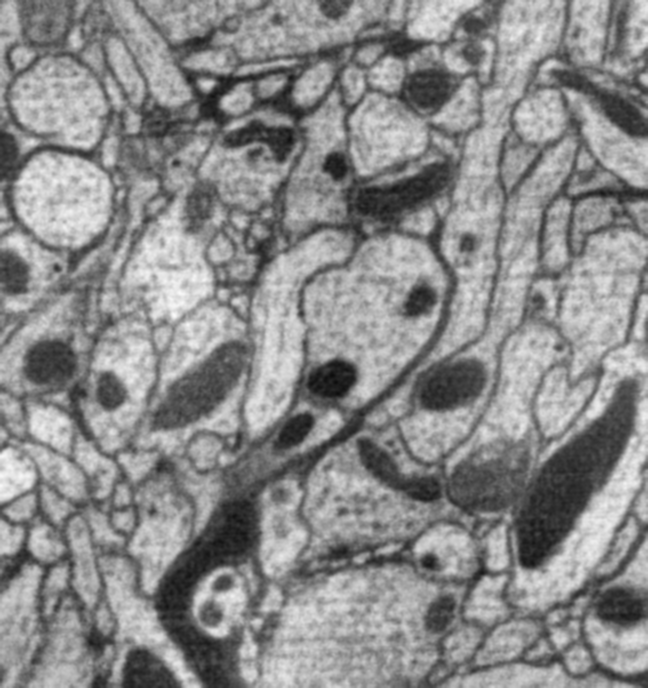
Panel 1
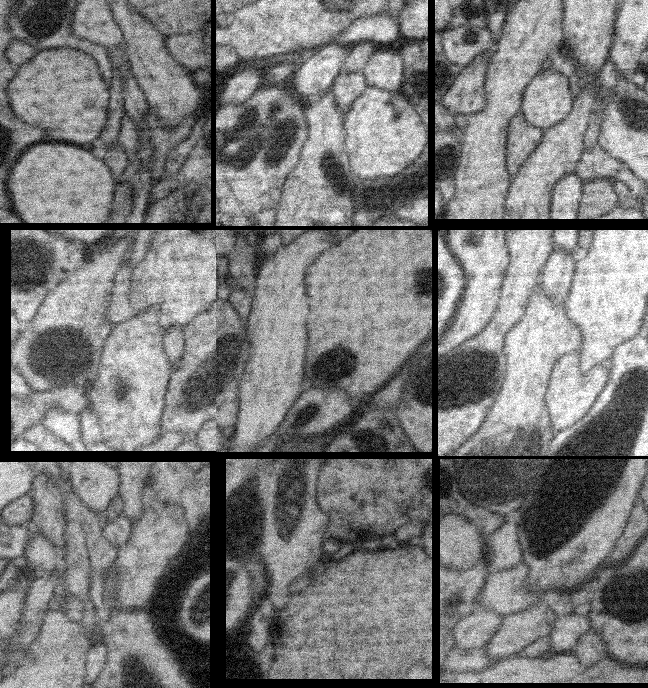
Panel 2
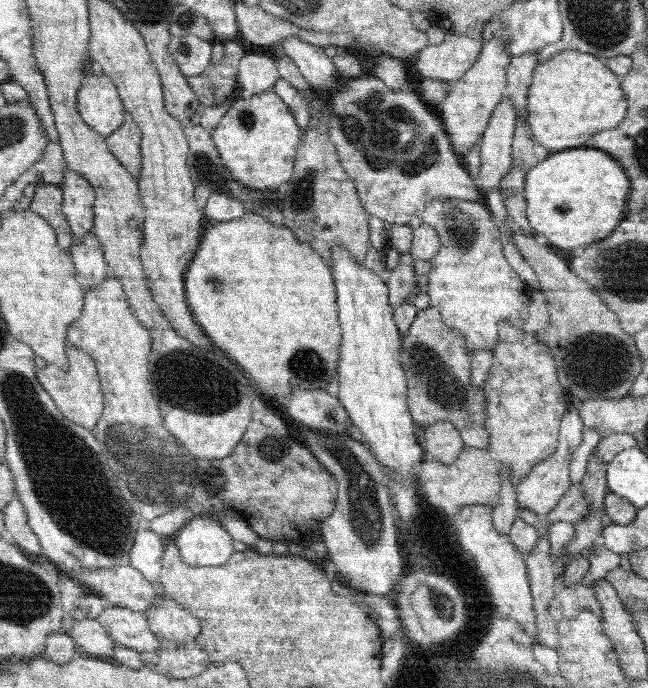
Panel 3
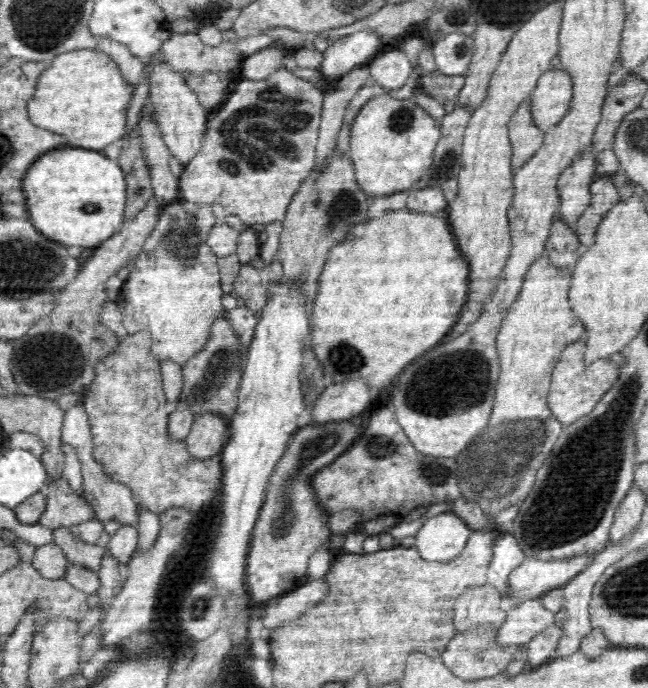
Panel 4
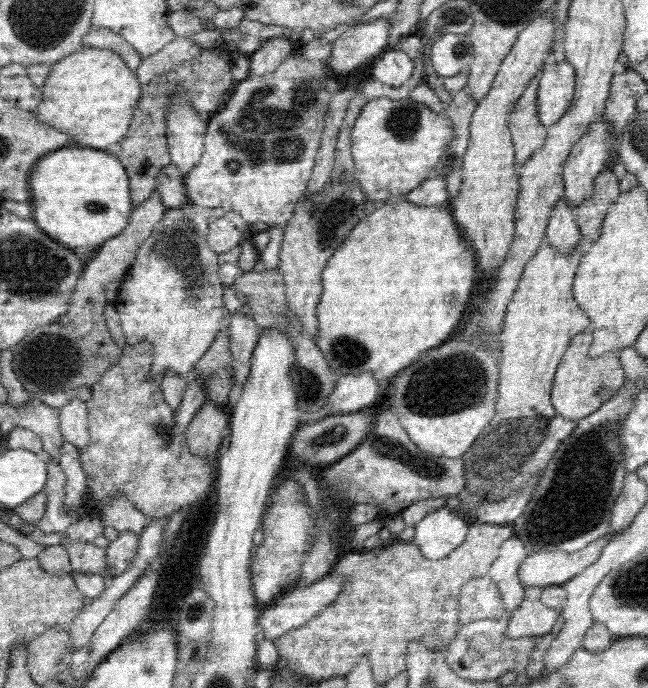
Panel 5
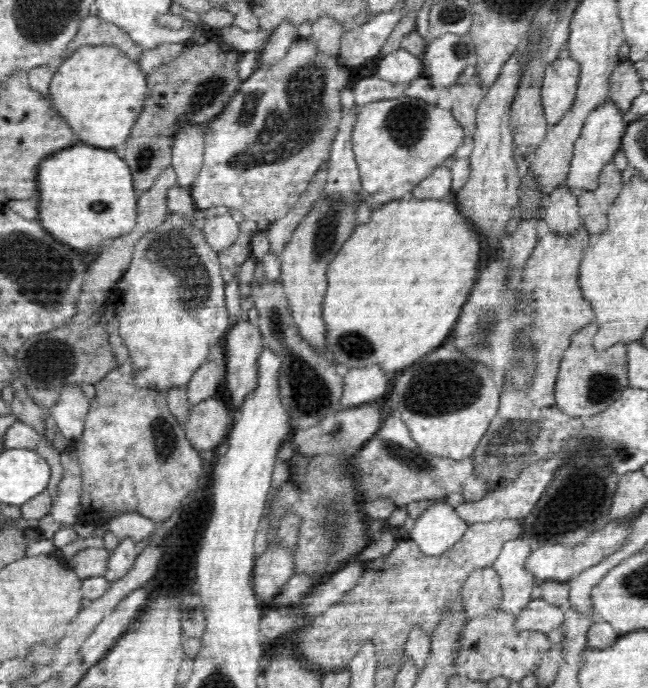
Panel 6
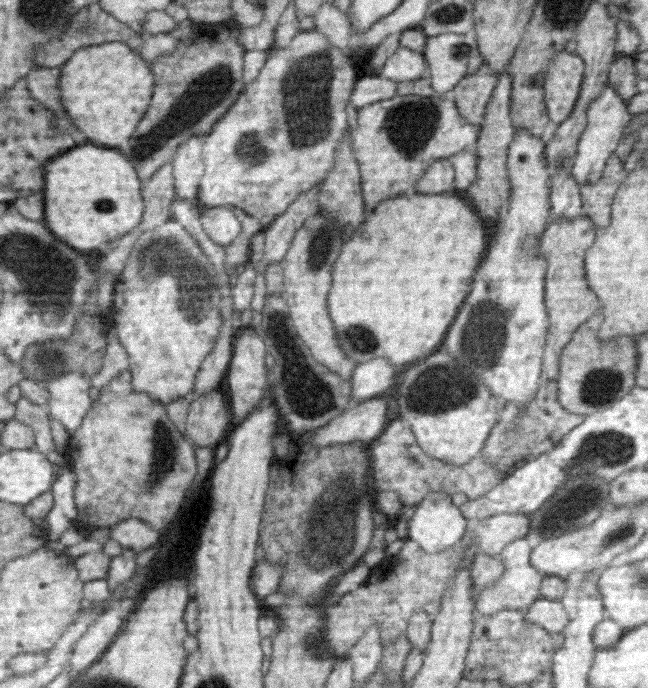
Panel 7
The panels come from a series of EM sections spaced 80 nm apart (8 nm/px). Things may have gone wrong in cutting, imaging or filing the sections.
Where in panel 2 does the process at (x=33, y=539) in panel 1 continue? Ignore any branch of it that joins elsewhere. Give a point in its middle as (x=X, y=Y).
(x=49, y=558)

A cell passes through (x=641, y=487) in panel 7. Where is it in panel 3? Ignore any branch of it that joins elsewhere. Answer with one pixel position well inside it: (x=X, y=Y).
(x=14, y=517)

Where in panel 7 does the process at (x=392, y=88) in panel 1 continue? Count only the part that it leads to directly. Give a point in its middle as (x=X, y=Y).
(x=405, y=65)

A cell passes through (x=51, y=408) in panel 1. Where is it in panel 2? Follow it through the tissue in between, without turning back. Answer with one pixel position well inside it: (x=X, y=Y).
(x=67, y=425)

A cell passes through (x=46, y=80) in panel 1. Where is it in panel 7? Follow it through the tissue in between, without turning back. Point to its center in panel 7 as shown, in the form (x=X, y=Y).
(x=105, y=89)

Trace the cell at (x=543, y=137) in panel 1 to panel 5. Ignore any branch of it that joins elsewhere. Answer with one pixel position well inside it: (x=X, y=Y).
(x=556, y=89)

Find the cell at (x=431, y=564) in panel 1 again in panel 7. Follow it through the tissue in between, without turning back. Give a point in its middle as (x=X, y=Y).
(x=438, y=525)

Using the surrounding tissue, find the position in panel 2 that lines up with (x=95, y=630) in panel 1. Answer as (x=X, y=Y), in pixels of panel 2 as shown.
(x=88, y=632)

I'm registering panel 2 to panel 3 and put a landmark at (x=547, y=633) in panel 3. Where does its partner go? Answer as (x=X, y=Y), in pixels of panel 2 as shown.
(x=93, y=635)

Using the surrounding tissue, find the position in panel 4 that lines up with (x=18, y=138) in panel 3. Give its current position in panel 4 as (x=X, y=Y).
(x=629, y=138)

